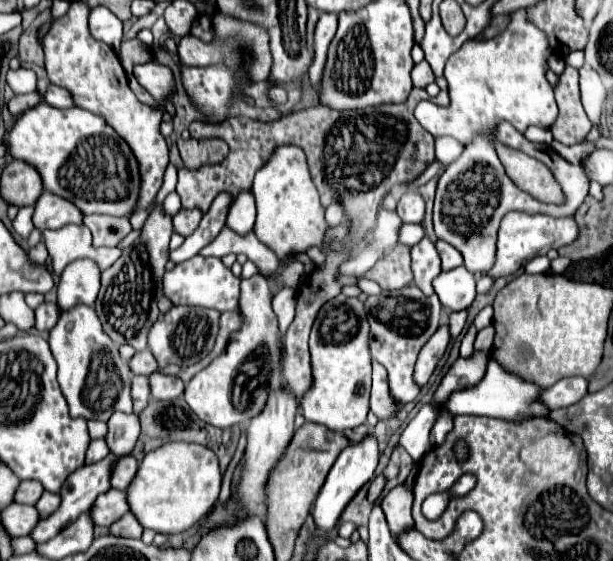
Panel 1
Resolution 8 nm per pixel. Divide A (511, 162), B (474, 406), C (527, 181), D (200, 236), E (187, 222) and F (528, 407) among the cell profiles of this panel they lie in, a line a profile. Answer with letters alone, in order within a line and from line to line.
A C
B F
D
E

